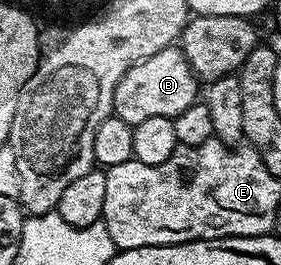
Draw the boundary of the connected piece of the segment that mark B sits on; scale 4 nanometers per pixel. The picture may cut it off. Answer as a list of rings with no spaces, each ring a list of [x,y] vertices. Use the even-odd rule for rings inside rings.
[[[169,47],[150,55],[144,61],[139,61],[134,67],[130,67],[124,72],[118,87],[114,91],[112,112],[115,117],[130,123],[132,126],[142,123],[142,119],[155,119],[157,115],[177,117],[182,115],[182,111],[186,111],[186,107],[197,104],[198,89],[196,93],[196,85],[198,86],[196,72],[185,59],[184,52],[179,47]]]

